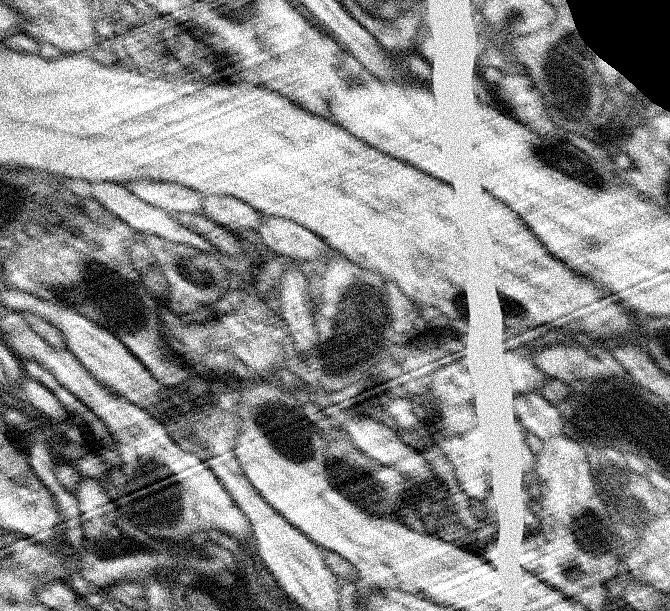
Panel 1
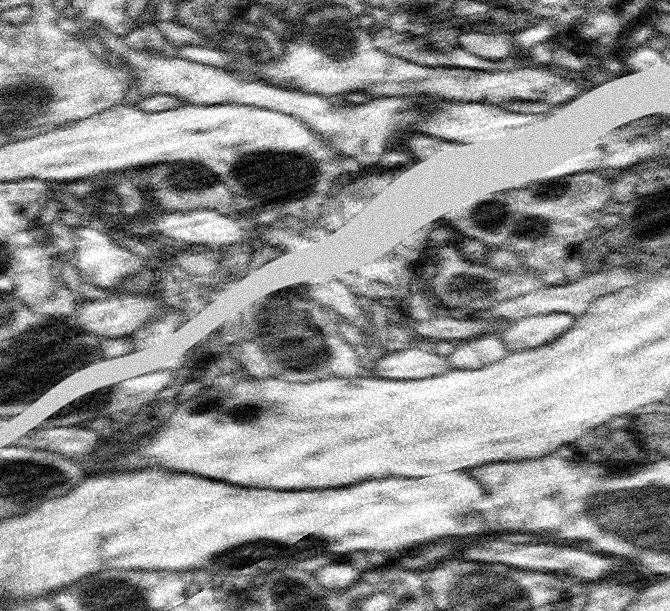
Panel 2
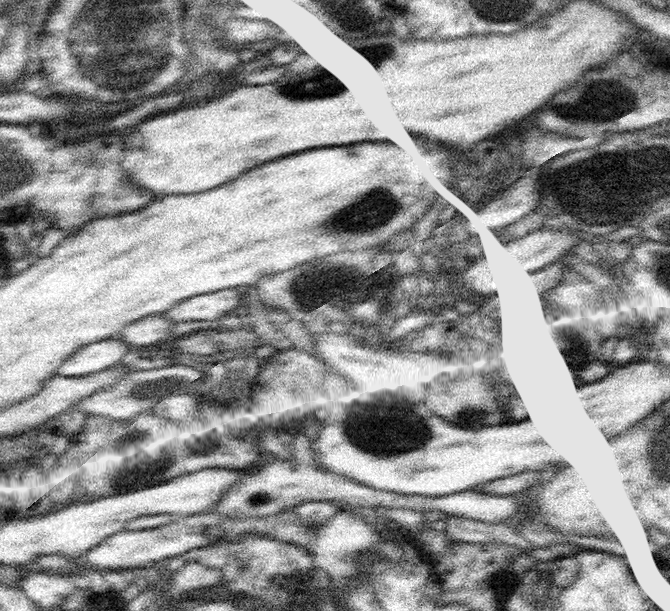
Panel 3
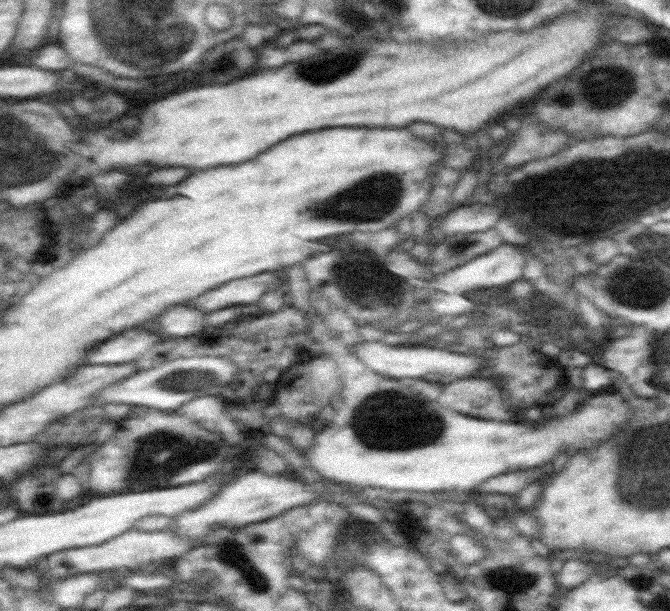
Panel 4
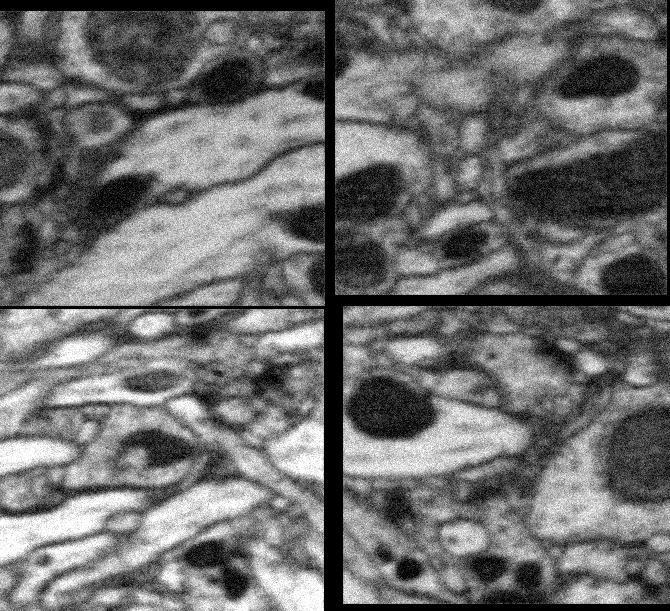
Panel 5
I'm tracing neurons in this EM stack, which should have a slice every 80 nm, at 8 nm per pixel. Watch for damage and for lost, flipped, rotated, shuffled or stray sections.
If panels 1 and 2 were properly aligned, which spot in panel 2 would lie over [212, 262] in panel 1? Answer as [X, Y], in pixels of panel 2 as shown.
[453, 305]

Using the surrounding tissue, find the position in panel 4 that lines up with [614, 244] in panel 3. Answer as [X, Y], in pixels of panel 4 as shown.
[581, 260]

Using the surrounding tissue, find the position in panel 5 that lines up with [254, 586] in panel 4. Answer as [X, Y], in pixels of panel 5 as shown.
[232, 584]

